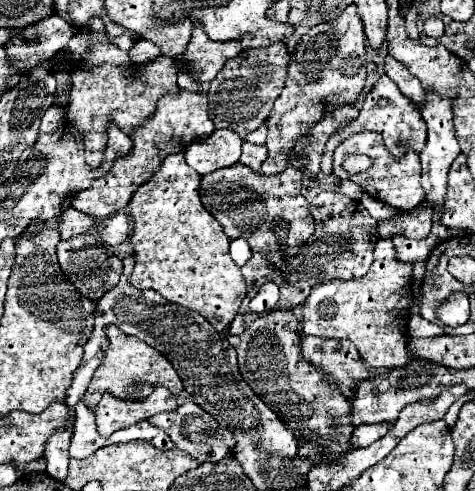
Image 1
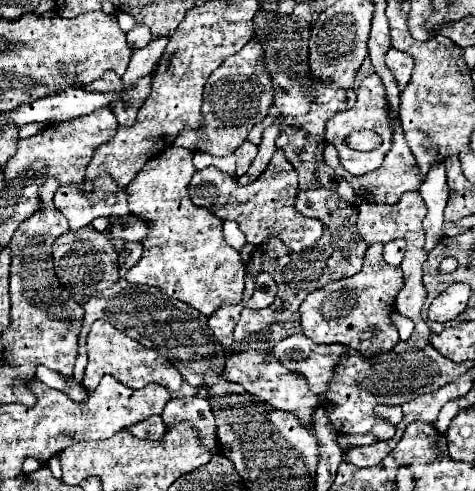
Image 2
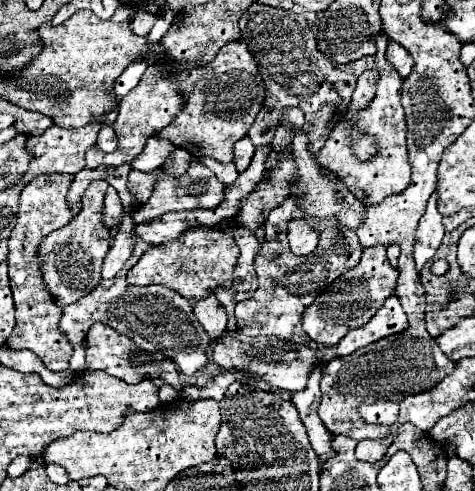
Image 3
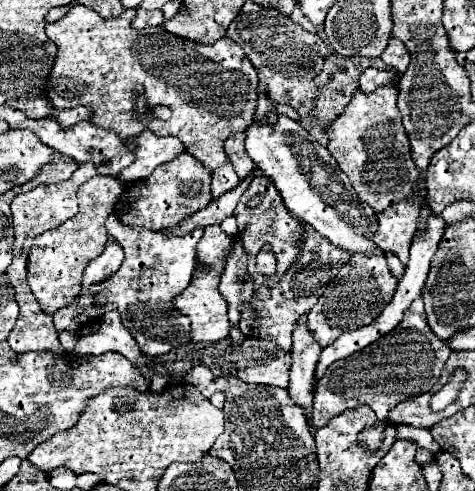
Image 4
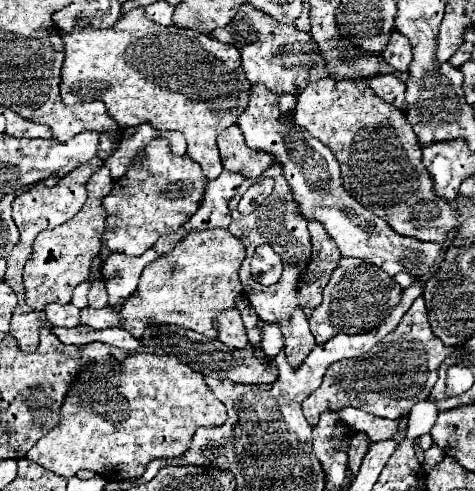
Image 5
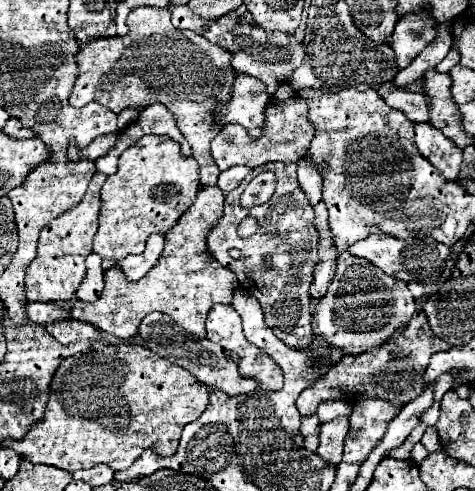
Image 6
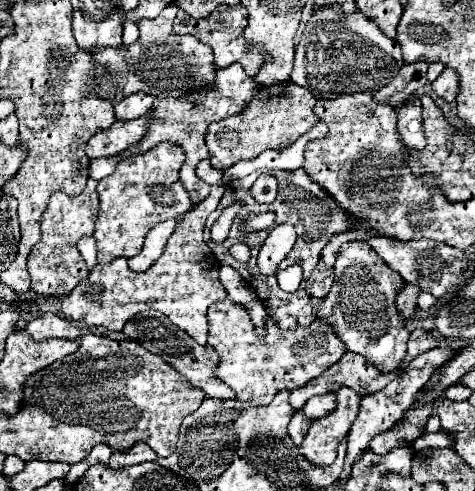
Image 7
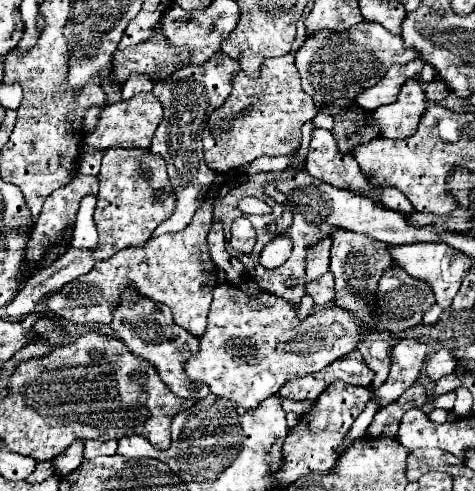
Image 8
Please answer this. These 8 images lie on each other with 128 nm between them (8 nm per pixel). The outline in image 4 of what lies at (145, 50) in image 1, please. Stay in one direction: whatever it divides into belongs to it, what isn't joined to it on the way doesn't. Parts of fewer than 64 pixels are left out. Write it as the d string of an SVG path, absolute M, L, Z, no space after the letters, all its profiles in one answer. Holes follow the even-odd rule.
M138 8L136 12L138 12L138 14L136 14L136 18L132 20L132 28L138 28L138 30L148 28L148 26L158 26L158 24L162 24L162 20L164 20L162 10L142 10L142 8Z

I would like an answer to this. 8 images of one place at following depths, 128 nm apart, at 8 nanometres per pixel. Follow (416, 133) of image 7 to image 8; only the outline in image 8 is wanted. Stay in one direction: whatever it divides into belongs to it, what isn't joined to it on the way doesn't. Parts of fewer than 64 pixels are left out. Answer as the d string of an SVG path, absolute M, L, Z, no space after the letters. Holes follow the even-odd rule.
M408 80L400 90L398 100L374 110L372 118L380 124L384 138L408 138L416 132L424 108L426 102L422 86L414 80Z

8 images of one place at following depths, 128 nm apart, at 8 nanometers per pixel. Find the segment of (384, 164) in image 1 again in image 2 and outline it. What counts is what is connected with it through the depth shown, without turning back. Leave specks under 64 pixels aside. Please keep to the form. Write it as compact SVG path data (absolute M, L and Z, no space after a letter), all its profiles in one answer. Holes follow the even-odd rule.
M390 78L386 82L386 92L388 92L388 102L390 102L390 110L392 110L392 126L394 126L394 142L392 142L392 148L390 152L386 154L384 158L384 164L374 170L374 172L368 172L364 176L352 176L348 174L342 166L340 166L340 160L338 160L338 150L334 146L326 146L324 148L324 162L328 166L334 168L334 172L338 176L342 176L344 180L350 182L350 186L354 188L354 192L358 194L360 200L364 202L370 202L370 204L396 204L400 200L400 196L404 192L412 192L412 190L418 190L420 184L422 184L422 178L420 178L420 172L416 168L416 158L412 156L412 150L408 148L406 140L404 140L404 134L402 134L402 124L400 124L400 118L398 118L398 104L400 104L400 90L396 88L396 80Z

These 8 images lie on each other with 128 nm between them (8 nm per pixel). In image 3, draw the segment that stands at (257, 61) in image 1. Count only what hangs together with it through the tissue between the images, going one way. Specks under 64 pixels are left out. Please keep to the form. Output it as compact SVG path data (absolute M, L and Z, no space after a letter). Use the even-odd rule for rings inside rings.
M230 42L218 52L214 62L194 70L182 70L174 76L174 82L180 86L186 106L158 136L188 150L196 158L210 156L218 162L230 162L234 142L248 134L266 96L262 76L248 46L244 42Z

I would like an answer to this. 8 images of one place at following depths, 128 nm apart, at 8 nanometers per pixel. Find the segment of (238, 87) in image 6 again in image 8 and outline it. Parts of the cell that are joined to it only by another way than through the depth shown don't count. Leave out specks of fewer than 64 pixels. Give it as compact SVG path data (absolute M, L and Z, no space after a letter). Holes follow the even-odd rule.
M222 52L210 58L206 64L200 66L186 66L178 70L166 84L154 84L152 94L162 102L164 106L164 118L158 124L152 146L148 148L152 154L164 156L168 164L168 176L174 186L174 192L178 196L178 204L174 214L162 222L154 236L168 234L168 232L180 232L184 230L196 208L206 200L206 194L214 182L214 172L204 162L204 150L200 144L200 136L204 132L208 116L224 104L224 100L232 92L232 76L240 70L238 60L230 60L230 56L224 56Z

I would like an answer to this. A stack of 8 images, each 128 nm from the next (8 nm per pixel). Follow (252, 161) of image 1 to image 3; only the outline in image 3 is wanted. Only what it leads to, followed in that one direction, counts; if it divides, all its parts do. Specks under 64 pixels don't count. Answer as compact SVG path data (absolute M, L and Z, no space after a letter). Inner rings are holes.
M250 138L238 140L234 144L234 164L236 164L238 172L244 172L250 166L252 156L254 156L254 144L250 142Z

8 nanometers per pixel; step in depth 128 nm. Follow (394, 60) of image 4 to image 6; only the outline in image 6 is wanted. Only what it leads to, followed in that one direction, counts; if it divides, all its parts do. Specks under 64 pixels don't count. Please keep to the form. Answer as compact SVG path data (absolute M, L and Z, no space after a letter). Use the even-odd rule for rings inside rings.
M422 10L420 16L410 14L398 20L390 46L396 54L398 68L406 68L422 48L436 38L436 22L432 20L430 12Z

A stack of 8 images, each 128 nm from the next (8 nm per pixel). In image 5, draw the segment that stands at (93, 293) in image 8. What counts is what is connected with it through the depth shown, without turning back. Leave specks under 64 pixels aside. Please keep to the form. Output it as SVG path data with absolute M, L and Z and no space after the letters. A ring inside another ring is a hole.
M212 228L202 232L190 232L170 254L158 258L144 268L136 294L124 300L120 312L112 308L84 308L80 312L80 322L102 330L108 326L120 326L142 338L146 324L178 324L188 330L200 332L208 338L216 338L214 320L222 310L234 308L234 300L242 294L242 284L238 278L240 264L244 260L244 246L228 230Z

